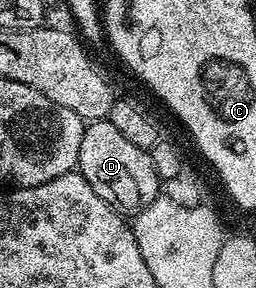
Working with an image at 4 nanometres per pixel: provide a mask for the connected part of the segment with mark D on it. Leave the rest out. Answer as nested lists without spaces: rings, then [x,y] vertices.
[[[94,120],[83,129],[80,140],[80,156],[77,173],[92,184],[96,196],[113,206],[119,212],[137,212],[143,210],[152,200],[159,197],[160,179],[152,164],[149,153],[126,139],[108,120]]]

